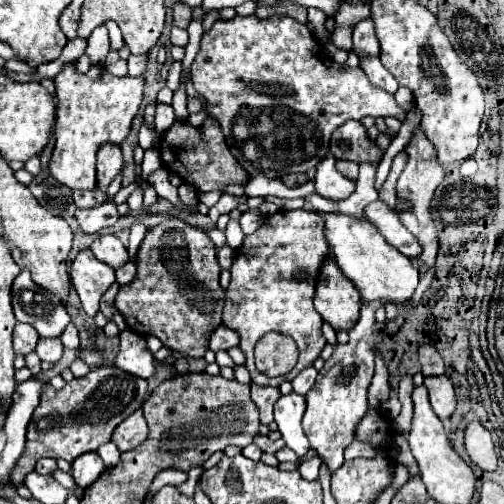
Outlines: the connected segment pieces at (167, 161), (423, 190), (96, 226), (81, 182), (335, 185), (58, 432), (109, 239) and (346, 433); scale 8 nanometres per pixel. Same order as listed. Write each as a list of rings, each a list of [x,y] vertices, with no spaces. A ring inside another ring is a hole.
[[[206,119],[202,129],[194,129],[184,121],[176,121],[170,131],[162,135],[160,155],[164,165],[170,171],[178,173],[186,183],[194,185],[196,191],[214,191],[230,183],[244,183],[248,179],[248,173],[236,163],[236,159],[228,151],[224,135],[214,119]]]
[[[416,131],[410,145],[408,145],[408,165],[404,167],[400,179],[398,179],[398,185],[396,185],[396,193],[398,193],[398,201],[396,201],[396,213],[412,213],[416,215],[418,219],[418,243],[422,243],[422,255],[418,255],[418,259],[414,261],[422,261],[426,263],[428,267],[434,265],[434,259],[436,259],[436,253],[438,253],[438,241],[436,241],[436,229],[434,229],[434,221],[430,217],[430,201],[432,201],[432,195],[436,191],[436,187],[442,183],[446,171],[444,167],[440,167],[436,163],[436,151],[434,147],[428,143],[428,139],[422,135],[422,131]]]
[[[108,199],[106,203],[98,205],[98,207],[90,207],[90,211],[82,211],[76,209],[76,219],[78,225],[86,231],[86,233],[96,233],[104,227],[112,227],[118,219],[118,211],[116,211],[116,203],[112,199]]]
[[[76,61],[64,63],[62,71],[52,79],[56,87],[56,123],[54,123],[54,153],[50,173],[56,181],[70,189],[96,187],[96,153],[102,143],[122,145],[130,135],[132,121],[142,103],[144,79],[114,77],[104,67],[92,65],[88,73],[76,71]]]
[[[328,155],[316,169],[316,177],[314,177],[314,183],[316,183],[316,193],[322,195],[322,197],[328,197],[332,201],[340,201],[340,199],[346,199],[354,193],[356,189],[356,181],[354,179],[348,179],[344,175],[340,175],[336,169],[334,169],[334,157]]]
[[[104,365],[92,369],[82,379],[72,379],[64,385],[64,389],[56,391],[50,385],[42,389],[42,403],[36,407],[30,423],[28,423],[28,435],[26,435],[26,449],[22,459],[12,471],[14,485],[22,485],[24,475],[34,471],[34,465],[40,457],[52,457],[52,459],[66,459],[72,463],[78,455],[96,451],[102,443],[110,441],[112,431],[118,423],[122,423],[130,413],[142,407],[144,397],[148,391],[146,379],[134,377],[114,365]]]
[[[100,235],[90,245],[90,251],[96,255],[96,259],[108,263],[114,269],[128,261],[128,251],[126,251],[126,247],[120,243],[120,239],[116,235]]]
[[[362,299],[358,323],[348,331],[350,341],[346,345],[336,345],[332,357],[324,363],[312,391],[306,395],[306,413],[302,419],[302,429],[310,439],[310,445],[326,461],[330,471],[336,471],[344,463],[344,449],[354,441],[356,423],[368,409],[366,393],[374,375],[374,351],[370,339],[374,335],[374,311],[382,303],[366,303]]]

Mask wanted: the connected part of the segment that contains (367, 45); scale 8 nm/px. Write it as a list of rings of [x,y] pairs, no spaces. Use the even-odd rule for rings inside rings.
[[[370,19],[360,21],[354,27],[354,53],[364,59],[364,57],[378,57],[380,55],[380,47],[378,47],[378,39],[374,35],[374,25]]]

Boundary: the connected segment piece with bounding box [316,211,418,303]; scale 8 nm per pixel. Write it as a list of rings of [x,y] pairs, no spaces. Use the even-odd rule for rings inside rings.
[[[316,211],[316,215],[322,215],[324,219],[324,235],[332,257],[366,301],[380,299],[382,303],[402,303],[412,297],[418,285],[418,269],[410,263],[410,259],[396,251],[396,247],[386,243],[386,239],[382,239],[380,231],[370,221],[342,213]]]

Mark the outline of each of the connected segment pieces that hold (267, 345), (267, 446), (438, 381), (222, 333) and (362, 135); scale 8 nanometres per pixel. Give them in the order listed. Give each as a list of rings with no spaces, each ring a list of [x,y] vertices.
[[[270,332],[256,343],[254,356],[260,372],[269,377],[278,377],[287,374],[296,365],[298,349],[290,337]]]
[[[256,435],[256,437],[254,437],[254,443],[256,443],[258,447],[262,447],[262,451],[266,451],[266,453],[276,453],[276,451],[282,449],[282,439],[270,441],[268,437],[262,439],[262,435]]]
[[[446,375],[424,377],[424,387],[430,393],[430,405],[440,419],[448,419],[456,409],[454,387]]]
[[[228,327],[214,329],[214,333],[210,335],[210,341],[208,341],[208,347],[212,351],[226,351],[226,349],[236,347],[236,345],[238,345],[238,335]]]
[[[346,121],[338,131],[334,131],[330,139],[330,153],[336,159],[350,159],[350,161],[370,161],[382,157],[382,153],[376,149],[374,143],[366,139],[366,129],[360,121]]]

